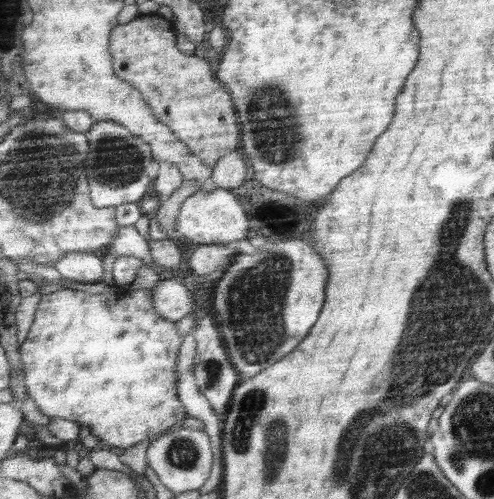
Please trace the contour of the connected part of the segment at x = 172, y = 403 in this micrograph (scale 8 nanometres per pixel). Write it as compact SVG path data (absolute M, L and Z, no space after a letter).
M114 285L109 292L92 294L85 291L62 288L56 292L46 294L40 302L38 313L31 329L29 338L22 344L21 352L26 373L29 397L31 397L39 409L48 417L64 417L68 419L80 420L82 425L90 427L92 433L101 439L101 446L116 449L118 452L134 447L150 437L162 436L167 433L170 427L183 424L190 416L188 409L180 400L180 385L178 385L178 356L182 350L182 344L186 340L186 335L181 335L178 331L176 321L170 321L162 317L156 307L154 307L154 288L129 289L127 285Z

